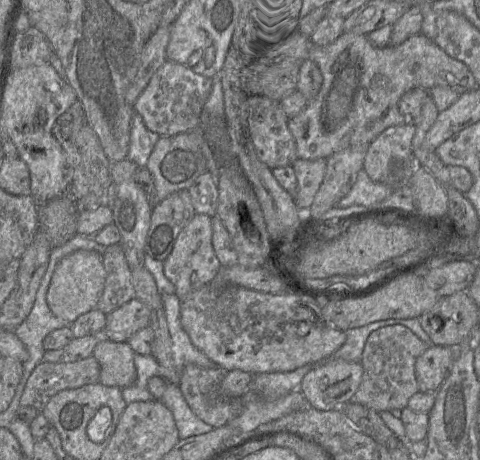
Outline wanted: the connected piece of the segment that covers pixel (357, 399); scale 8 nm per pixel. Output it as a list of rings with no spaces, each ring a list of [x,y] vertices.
[[[389,325],[373,331],[367,338],[362,353],[361,382],[350,402],[377,412],[403,410],[410,397],[420,391],[415,376],[415,362],[426,347],[420,338],[403,325]]]

